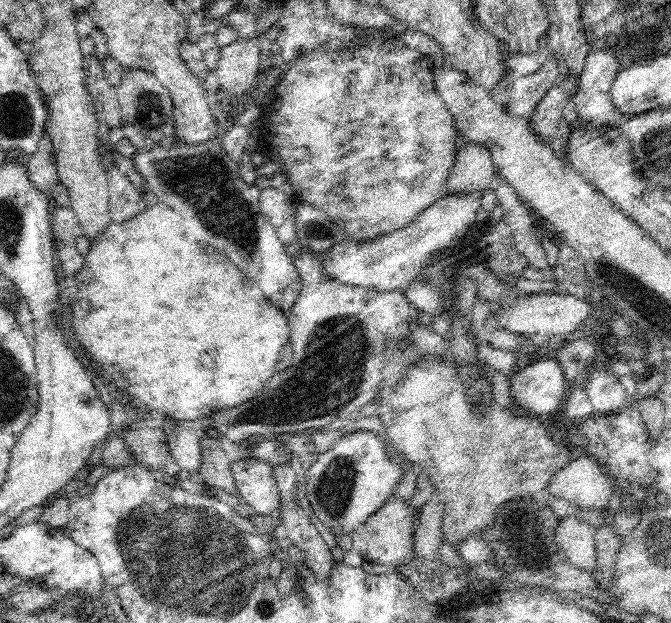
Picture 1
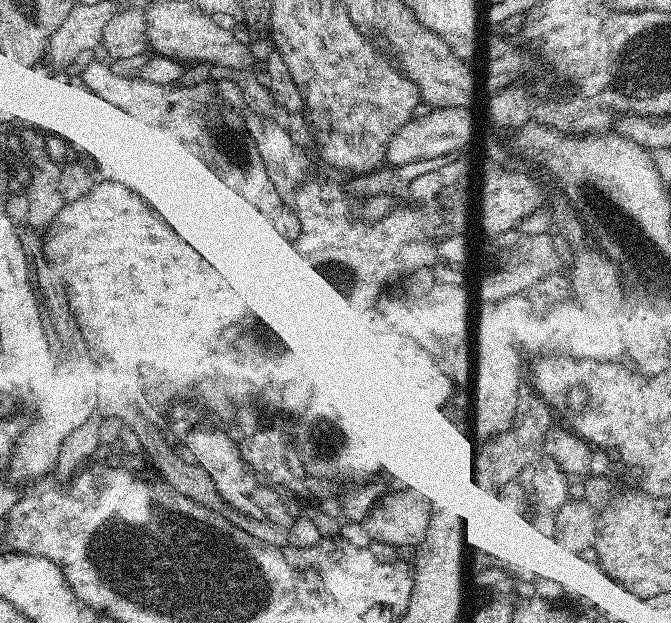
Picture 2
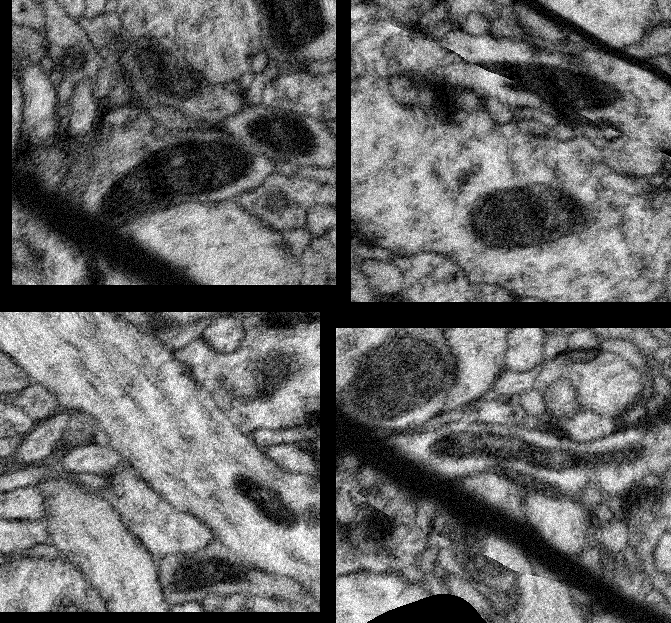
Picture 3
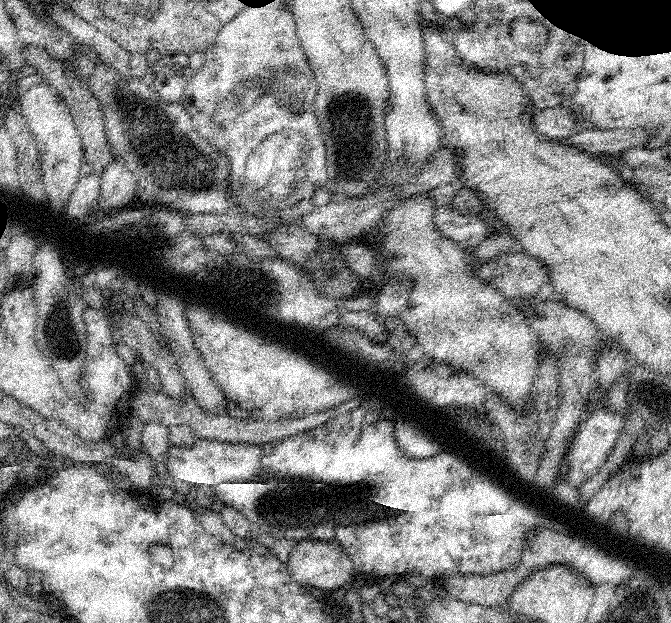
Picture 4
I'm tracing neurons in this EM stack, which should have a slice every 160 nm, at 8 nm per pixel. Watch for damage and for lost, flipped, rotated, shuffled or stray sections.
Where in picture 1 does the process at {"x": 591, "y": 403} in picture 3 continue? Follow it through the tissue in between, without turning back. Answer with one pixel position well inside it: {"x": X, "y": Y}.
{"x": 608, "y": 395}

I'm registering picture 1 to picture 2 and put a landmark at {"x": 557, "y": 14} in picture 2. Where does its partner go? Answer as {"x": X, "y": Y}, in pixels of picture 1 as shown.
{"x": 592, "y": 86}

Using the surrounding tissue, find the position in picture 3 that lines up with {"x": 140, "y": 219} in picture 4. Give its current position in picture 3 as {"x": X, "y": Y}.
{"x": 103, "y": 111}

